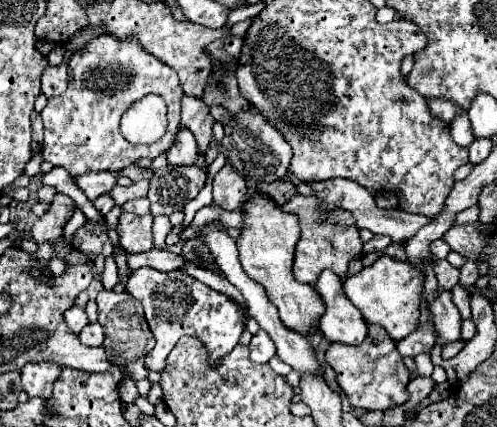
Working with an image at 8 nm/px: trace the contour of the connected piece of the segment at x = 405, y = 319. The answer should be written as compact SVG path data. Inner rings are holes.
M387 254L379 256L375 264L371 264L371 268L363 268L357 276L347 278L343 282L347 298L361 310L363 318L369 324L383 326L395 342L403 340L419 326L423 286L425 286L425 276L413 264L395 260Z

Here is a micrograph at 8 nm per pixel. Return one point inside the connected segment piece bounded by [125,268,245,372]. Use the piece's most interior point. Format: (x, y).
(175, 304)

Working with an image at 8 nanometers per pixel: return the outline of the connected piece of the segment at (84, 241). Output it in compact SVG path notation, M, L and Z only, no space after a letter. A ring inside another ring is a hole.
M89 220L81 228L77 228L71 242L77 250L85 252L91 258L95 258L97 254L111 256L111 252L113 252L113 242L105 230L105 224L95 224Z

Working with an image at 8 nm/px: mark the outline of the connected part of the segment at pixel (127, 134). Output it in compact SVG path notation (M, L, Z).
M148 94L137 100L121 120L121 134L131 144L153 144L157 142L167 128L167 108L163 99Z

